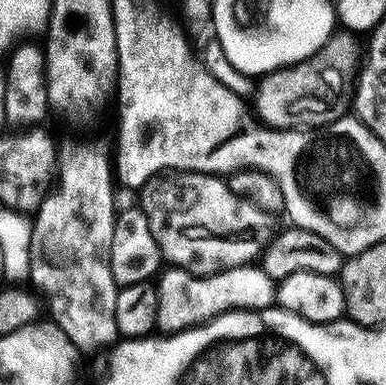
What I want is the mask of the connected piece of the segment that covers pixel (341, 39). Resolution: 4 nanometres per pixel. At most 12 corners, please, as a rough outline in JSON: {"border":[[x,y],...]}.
{"border":[[346,29],[253,91],[268,127],[348,114],[361,43]]}

